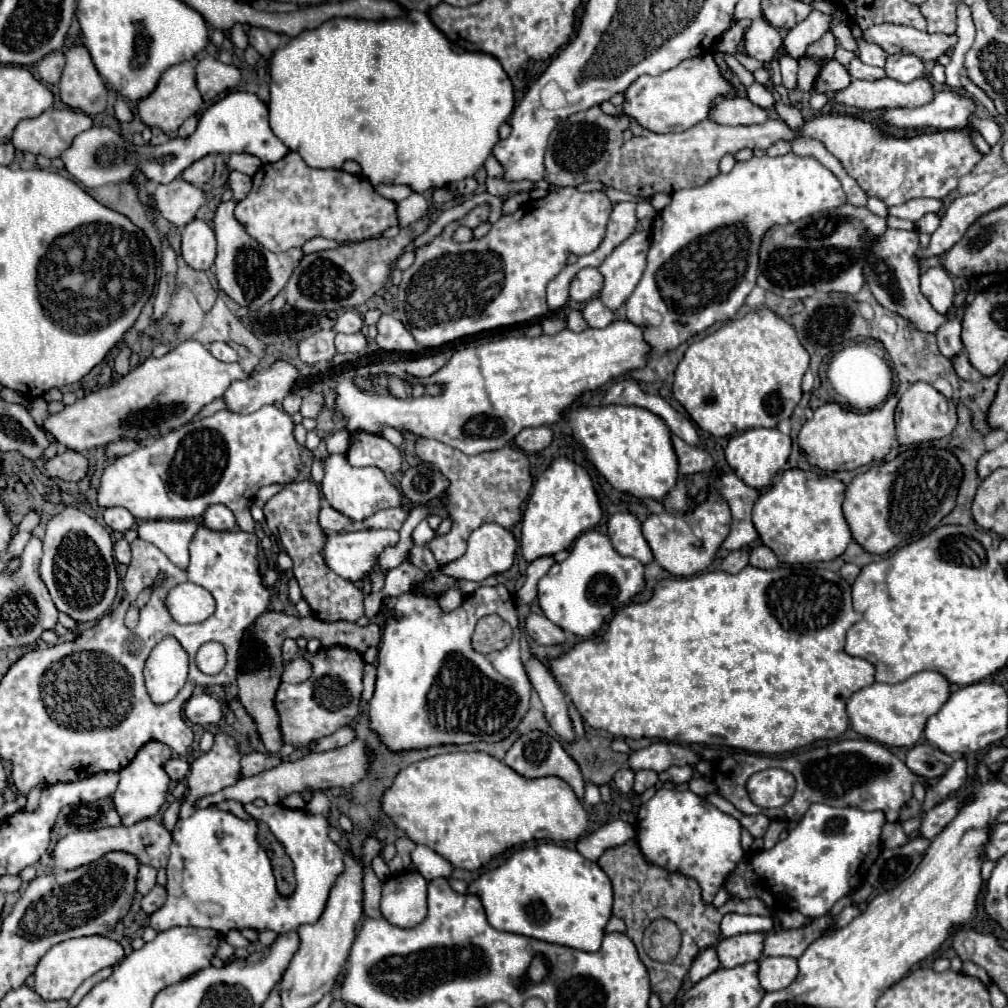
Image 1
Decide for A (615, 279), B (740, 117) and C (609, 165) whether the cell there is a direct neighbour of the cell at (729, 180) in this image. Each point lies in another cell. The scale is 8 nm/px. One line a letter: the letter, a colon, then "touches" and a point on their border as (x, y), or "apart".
A: touches (643, 269)
B: apart
C: touches (695, 185)

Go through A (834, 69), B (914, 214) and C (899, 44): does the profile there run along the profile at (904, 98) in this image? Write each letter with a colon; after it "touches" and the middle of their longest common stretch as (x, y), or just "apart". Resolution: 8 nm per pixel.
A: touches (841, 89)
B: apart
C: apart

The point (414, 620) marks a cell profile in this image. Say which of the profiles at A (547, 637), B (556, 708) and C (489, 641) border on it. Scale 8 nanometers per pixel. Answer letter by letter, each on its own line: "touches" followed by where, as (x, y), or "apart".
A: touches (521, 625)
B: touches (527, 676)
C: touches (477, 624)

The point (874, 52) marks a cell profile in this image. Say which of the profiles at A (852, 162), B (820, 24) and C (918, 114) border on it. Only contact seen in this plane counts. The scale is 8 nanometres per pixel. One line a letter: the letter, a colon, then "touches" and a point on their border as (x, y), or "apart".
A: apart
B: apart
C: apart

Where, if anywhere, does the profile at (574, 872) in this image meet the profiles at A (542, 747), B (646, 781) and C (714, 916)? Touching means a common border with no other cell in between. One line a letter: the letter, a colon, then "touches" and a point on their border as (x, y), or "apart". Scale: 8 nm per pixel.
A: apart
B: apart
C: touches (610, 883)

